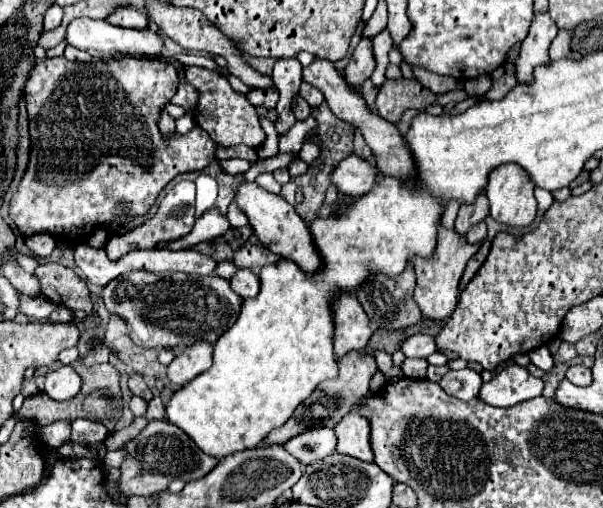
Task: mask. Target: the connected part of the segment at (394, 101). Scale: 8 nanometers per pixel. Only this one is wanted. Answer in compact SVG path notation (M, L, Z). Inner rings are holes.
M385 80L377 96L377 114L387 122L397 124L405 110L425 110L431 104L447 106L449 102L459 102L465 98L463 90L453 90L445 94L433 94L429 88L421 86L417 80Z

